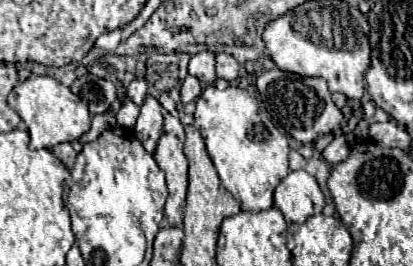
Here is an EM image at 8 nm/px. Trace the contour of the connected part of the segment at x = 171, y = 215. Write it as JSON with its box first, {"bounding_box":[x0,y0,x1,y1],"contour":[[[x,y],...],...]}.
{"bounding_box":[153,112,187,226],"contour":[[[165,112],[163,134],[153,152],[157,164],[167,174],[169,198],[165,202],[165,220],[169,226],[183,224],[183,208],[187,194],[187,158],[183,154],[185,132],[177,116]]]}

